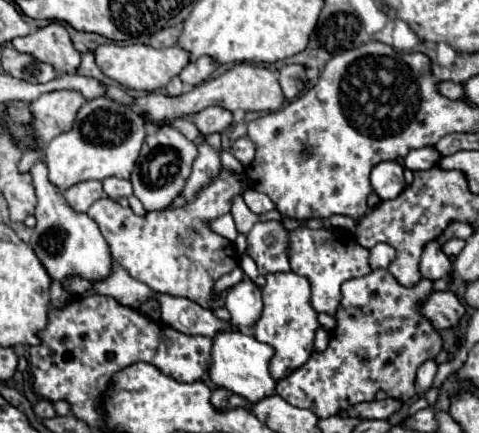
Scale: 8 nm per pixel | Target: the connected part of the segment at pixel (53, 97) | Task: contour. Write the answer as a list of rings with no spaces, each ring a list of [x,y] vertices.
[[[58,90],[42,94],[30,104],[34,114],[34,128],[42,144],[48,144],[54,136],[68,132],[74,126],[76,114],[86,98],[76,90]]]

